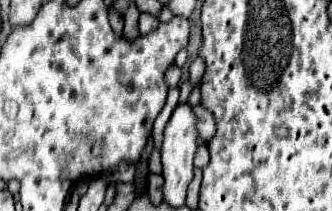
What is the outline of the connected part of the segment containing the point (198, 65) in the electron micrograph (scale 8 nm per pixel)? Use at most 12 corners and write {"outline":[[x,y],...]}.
{"outline":[[196,58],[190,64],[190,82],[198,86],[204,74],[204,60]]}

